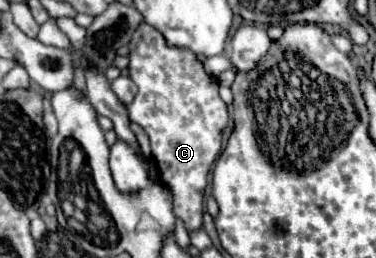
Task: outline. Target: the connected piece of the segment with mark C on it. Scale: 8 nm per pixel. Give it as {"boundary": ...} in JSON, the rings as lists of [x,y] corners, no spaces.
{"boundary":[[[141,23],[133,35],[129,75],[139,91],[133,103],[125,105],[127,115],[149,135],[161,181],[173,195],[175,217],[183,221],[189,233],[197,231],[203,223],[207,173],[221,151],[221,131],[229,121],[227,105],[219,97],[219,83],[205,73],[193,51],[167,45],[163,35],[147,23]]]}

